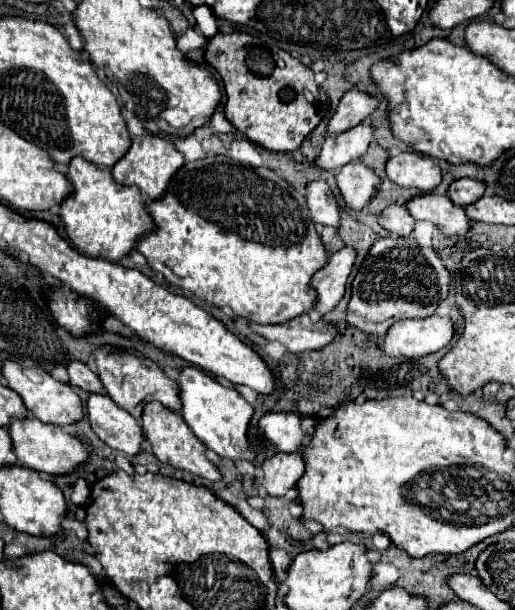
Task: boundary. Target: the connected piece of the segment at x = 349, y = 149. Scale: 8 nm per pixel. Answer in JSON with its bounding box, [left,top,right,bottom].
[318,123,374,169]

